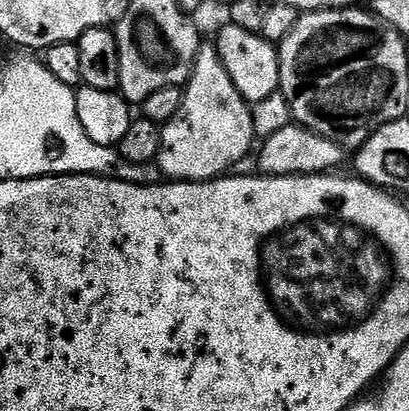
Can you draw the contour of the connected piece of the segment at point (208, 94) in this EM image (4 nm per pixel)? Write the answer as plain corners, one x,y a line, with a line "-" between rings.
213,44
202,45
193,61
193,70
189,81
183,87
181,107
170,122
161,126
161,147
157,153
156,164
166,179
175,182
211,182
215,178
228,175
232,166
237,166
255,146
253,125
251,124
251,106
231,84
223,60
219,60
217,47

